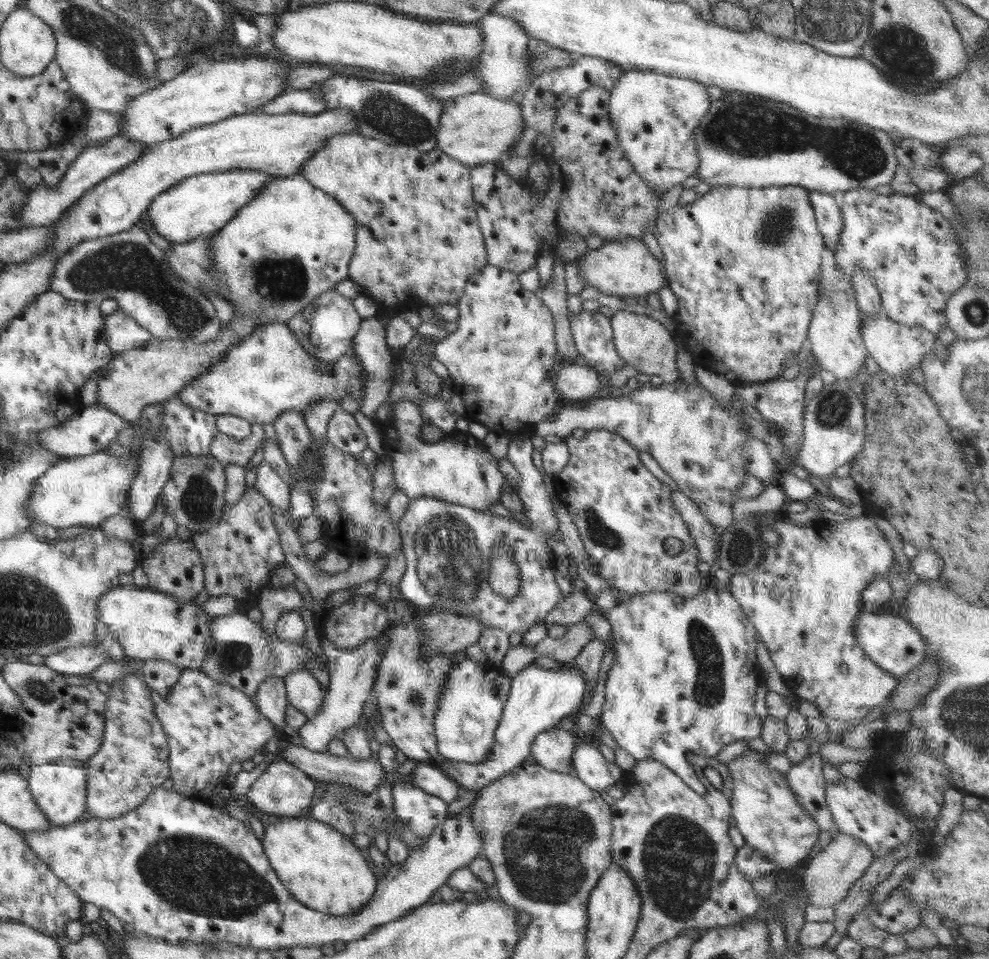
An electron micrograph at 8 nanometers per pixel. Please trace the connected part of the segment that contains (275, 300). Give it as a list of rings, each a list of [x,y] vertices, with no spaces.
[[[301,174],[288,175],[285,177],[276,177],[272,179],[263,189],[250,201],[247,205],[242,206],[236,216],[228,221],[217,233],[213,236],[209,254],[211,254],[211,268],[213,272],[217,272],[219,284],[225,284],[227,295],[225,300],[233,307],[233,312],[243,314],[259,320],[261,324],[272,323],[287,323],[297,312],[300,312],[305,306],[308,306],[312,300],[320,296],[323,292],[335,288],[338,282],[349,278],[348,269],[349,262],[352,258],[356,243],[355,220],[352,215],[337,201],[334,196],[326,194],[323,190],[312,186]]]

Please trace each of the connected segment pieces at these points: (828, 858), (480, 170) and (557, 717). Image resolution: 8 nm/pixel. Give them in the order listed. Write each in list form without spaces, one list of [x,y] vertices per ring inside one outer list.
[[[838,833],[832,842],[810,860],[808,868],[803,869],[802,884],[808,893],[807,904],[834,908],[846,898],[848,890],[864,875],[872,862],[872,854],[868,846],[864,846],[862,842],[856,842],[856,838],[852,838],[850,834]]]
[[[594,85],[583,93],[569,98],[557,112],[554,121],[554,138],[552,154],[545,159],[551,171],[551,185],[539,192],[520,188],[518,181],[505,173],[497,164],[486,162],[474,166],[470,171],[473,202],[476,207],[478,224],[480,225],[487,250],[487,264],[498,268],[522,273],[536,266],[537,258],[544,245],[556,248],[558,236],[565,232],[573,232],[586,240],[590,235],[598,234],[604,242],[620,239],[634,239],[642,236],[644,228],[654,232],[654,220],[657,222],[657,206],[663,194],[656,194],[636,174],[630,161],[624,156],[615,128],[609,118],[609,92],[600,85]]]
[[[573,661],[562,663],[553,669],[540,667],[536,662],[532,662],[511,679],[510,692],[495,730],[490,758],[476,764],[438,759],[436,766],[449,774],[463,790],[479,791],[525,761],[531,754],[531,743],[537,734],[555,727],[562,718],[579,712],[588,698],[586,687],[583,672]]]

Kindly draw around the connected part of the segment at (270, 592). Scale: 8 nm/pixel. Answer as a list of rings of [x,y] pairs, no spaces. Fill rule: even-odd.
[[[291,584],[284,589],[264,589],[259,594],[258,608],[262,611],[261,627],[266,635],[275,634],[276,621],[288,611],[299,611],[302,606],[302,595]]]

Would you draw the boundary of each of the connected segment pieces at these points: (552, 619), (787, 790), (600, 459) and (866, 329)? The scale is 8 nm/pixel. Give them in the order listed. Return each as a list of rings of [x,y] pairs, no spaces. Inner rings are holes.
[[[591,592],[566,596],[548,613],[543,622],[547,626],[576,624],[596,610],[594,599],[595,594]]]
[[[746,749],[736,759],[728,764],[731,771],[731,784],[733,787],[731,796],[731,815],[736,820],[736,828],[745,839],[745,845],[760,852],[768,860],[776,865],[777,870],[790,870],[798,866],[802,860],[806,860],[811,853],[814,854],[814,846],[818,843],[819,826],[814,817],[803,809],[793,790],[786,782],[785,774],[775,770],[768,770],[763,756],[753,749]]]
[[[592,430],[588,431],[587,435],[581,439],[576,440],[574,437],[568,437],[564,439],[564,442],[569,446],[570,456],[566,466],[560,470],[558,474],[555,474],[553,480],[550,482],[555,486],[557,490],[557,497],[559,498],[559,503],[563,505],[569,515],[572,517],[573,523],[579,532],[580,538],[582,539],[585,551],[588,553],[588,556],[594,560],[593,564],[595,566],[595,571],[602,577],[604,580],[608,581],[611,588],[619,590],[621,593],[629,593],[635,595],[636,593],[647,593],[652,591],[664,591],[669,593],[674,593],[683,597],[693,597],[700,592],[702,588],[702,578],[700,573],[696,568],[699,559],[698,548],[694,539],[690,537],[686,523],[680,516],[680,513],[676,511],[674,504],[672,504],[672,490],[666,484],[662,483],[656,476],[650,473],[650,470],[644,467],[644,464],[640,461],[638,450],[630,446],[628,442],[623,439],[621,436],[609,432],[607,430]],[[666,538],[678,538],[683,542],[684,548],[682,554],[676,556],[670,556],[664,550],[664,540]]]
[[[884,314],[866,317],[862,320],[860,334],[868,355],[878,364],[881,371],[890,376],[906,376],[909,378],[911,370],[920,367],[922,358],[937,344],[935,334],[921,326],[901,325]]]

